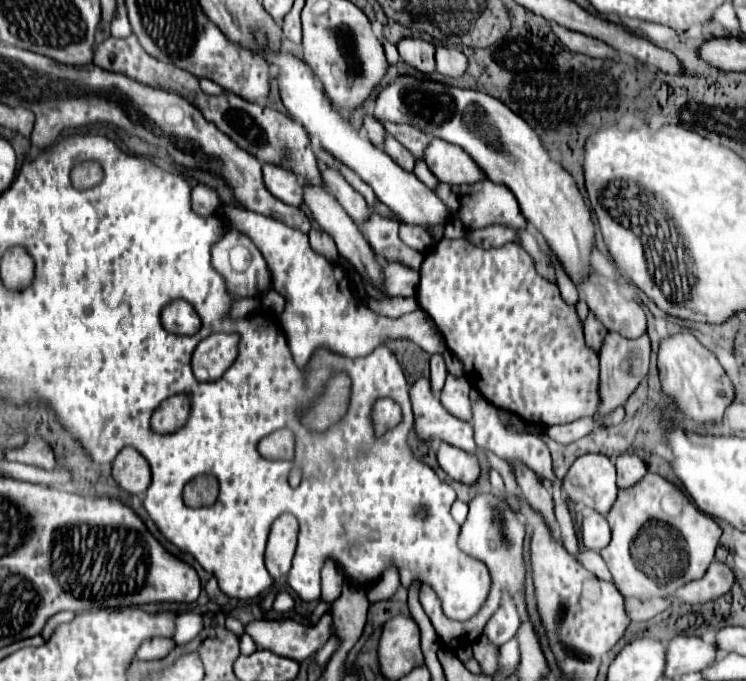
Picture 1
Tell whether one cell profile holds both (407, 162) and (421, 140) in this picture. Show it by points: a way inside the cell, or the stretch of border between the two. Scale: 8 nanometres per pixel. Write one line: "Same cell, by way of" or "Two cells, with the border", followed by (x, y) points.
Two cells, with the border (387, 134), (390, 134), (396, 141), (404, 145), (417, 160)

